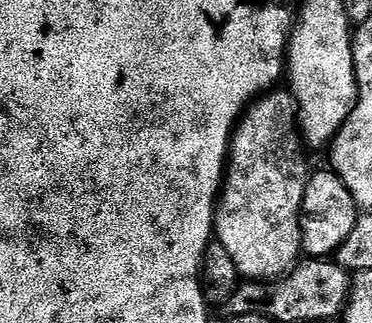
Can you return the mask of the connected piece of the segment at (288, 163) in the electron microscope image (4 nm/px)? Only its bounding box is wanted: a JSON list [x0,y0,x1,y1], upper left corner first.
[213,89,311,281]

